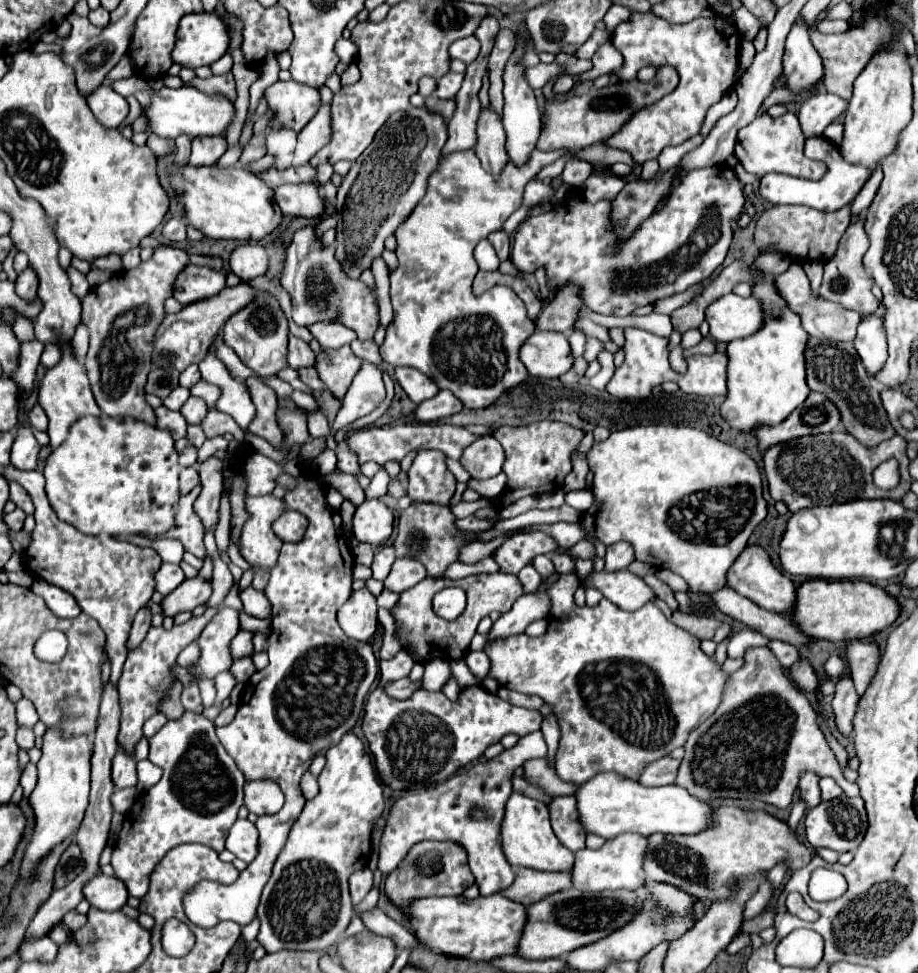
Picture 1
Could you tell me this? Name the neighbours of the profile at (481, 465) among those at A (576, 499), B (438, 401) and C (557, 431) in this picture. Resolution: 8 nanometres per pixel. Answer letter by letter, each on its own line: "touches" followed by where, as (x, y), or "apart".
A: apart
B: apart
C: touches (501, 447)

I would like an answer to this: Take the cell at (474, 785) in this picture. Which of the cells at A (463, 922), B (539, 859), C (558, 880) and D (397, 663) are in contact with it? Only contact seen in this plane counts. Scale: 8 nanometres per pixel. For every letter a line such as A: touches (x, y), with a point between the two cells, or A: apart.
A: touches (490, 895)
B: touches (499, 834)
C: touches (513, 881)
D: touches (432, 785)

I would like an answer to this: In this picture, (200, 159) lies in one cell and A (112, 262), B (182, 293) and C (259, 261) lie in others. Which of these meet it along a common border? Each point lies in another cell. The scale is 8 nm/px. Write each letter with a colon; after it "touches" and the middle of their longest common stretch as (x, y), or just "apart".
A: apart
B: apart
C: apart

